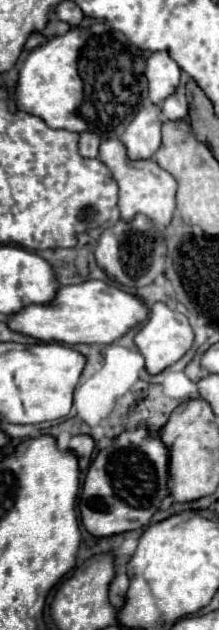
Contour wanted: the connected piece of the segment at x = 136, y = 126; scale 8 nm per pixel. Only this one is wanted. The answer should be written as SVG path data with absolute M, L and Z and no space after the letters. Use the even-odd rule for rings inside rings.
M148 106L138 112L138 116L128 124L122 134L122 144L130 160L148 160L160 148L160 106Z

